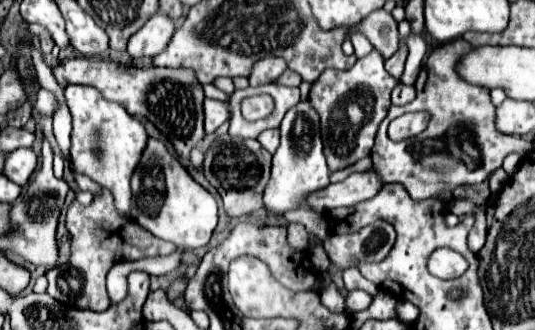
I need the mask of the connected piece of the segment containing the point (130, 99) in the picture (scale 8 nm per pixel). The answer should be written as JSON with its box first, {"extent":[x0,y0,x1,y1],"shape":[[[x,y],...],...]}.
{"extent":[52,57,204,161],"shape":[[[76,57],[60,63],[52,69],[60,87],[70,83],[92,85],[100,89],[100,93],[108,101],[116,101],[134,117],[146,117],[152,121],[162,135],[174,145],[178,157],[188,161],[190,149],[204,137],[204,113],[202,113],[202,85],[196,81],[196,75],[190,69],[166,69],[166,67],[122,67],[106,59],[88,59]]]}

